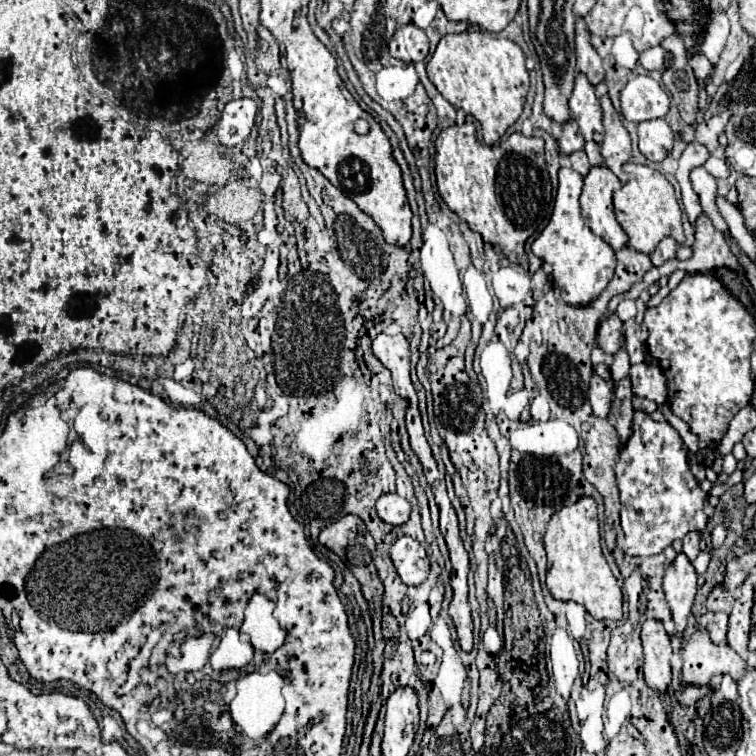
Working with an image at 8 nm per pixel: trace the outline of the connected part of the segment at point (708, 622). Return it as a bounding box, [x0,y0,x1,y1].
[700,612,728,644]

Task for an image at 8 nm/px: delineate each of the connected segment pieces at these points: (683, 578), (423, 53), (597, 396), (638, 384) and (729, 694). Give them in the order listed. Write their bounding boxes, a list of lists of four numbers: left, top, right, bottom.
[[664,552,696,640],[388,24,428,62],[590,376,612,418],[630,362,668,406],[720,674,738,700]]

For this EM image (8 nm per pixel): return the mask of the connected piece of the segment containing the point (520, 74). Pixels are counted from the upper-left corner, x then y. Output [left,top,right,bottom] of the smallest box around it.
[426,26,528,144]

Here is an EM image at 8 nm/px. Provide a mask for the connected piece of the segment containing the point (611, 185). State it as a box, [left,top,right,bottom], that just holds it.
[580,166,628,252]

